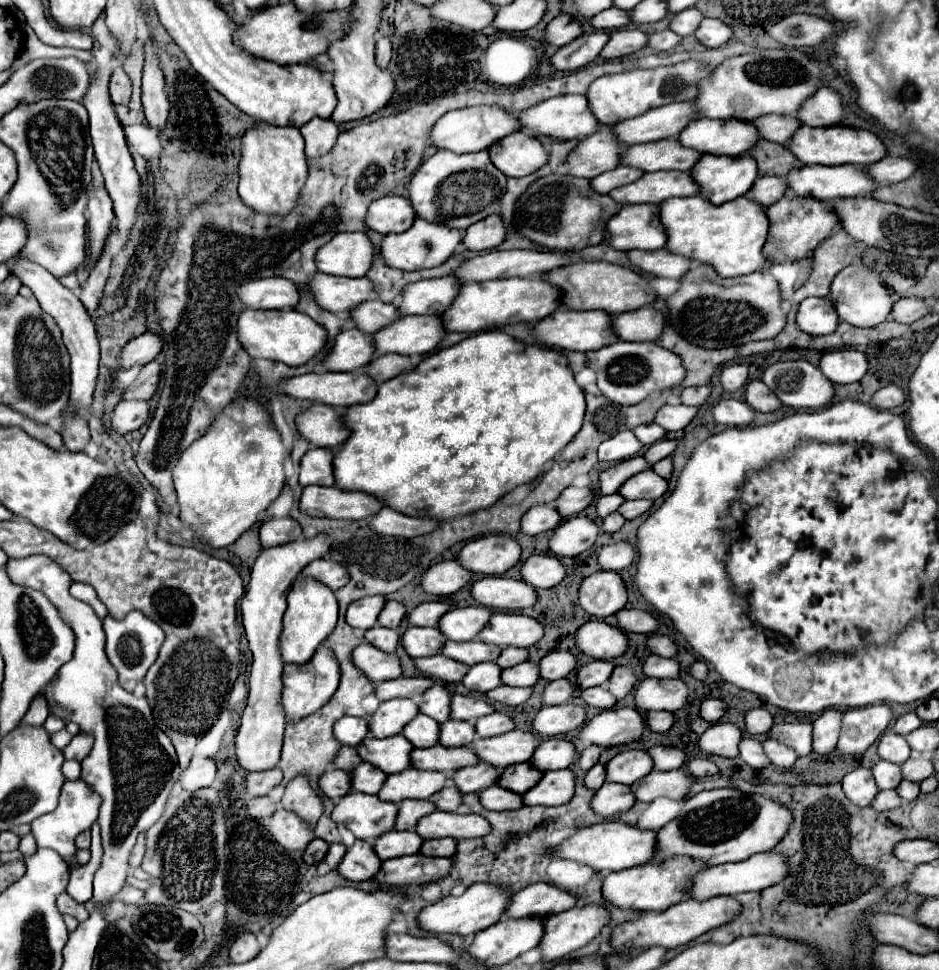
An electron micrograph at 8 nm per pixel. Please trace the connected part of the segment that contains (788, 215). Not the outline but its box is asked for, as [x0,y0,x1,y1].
[765,196,841,264]

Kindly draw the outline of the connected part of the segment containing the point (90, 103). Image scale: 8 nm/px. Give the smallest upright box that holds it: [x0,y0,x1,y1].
[85,72,141,246]

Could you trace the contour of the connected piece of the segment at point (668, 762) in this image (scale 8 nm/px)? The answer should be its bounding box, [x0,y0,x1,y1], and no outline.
[649,746,685,770]

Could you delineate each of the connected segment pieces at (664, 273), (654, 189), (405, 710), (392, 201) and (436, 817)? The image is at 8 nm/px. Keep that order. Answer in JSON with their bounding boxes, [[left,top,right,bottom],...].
[[629,248,695,280],[609,172,699,204],[369,698,419,738],[365,196,417,234],[417,810,491,840]]

